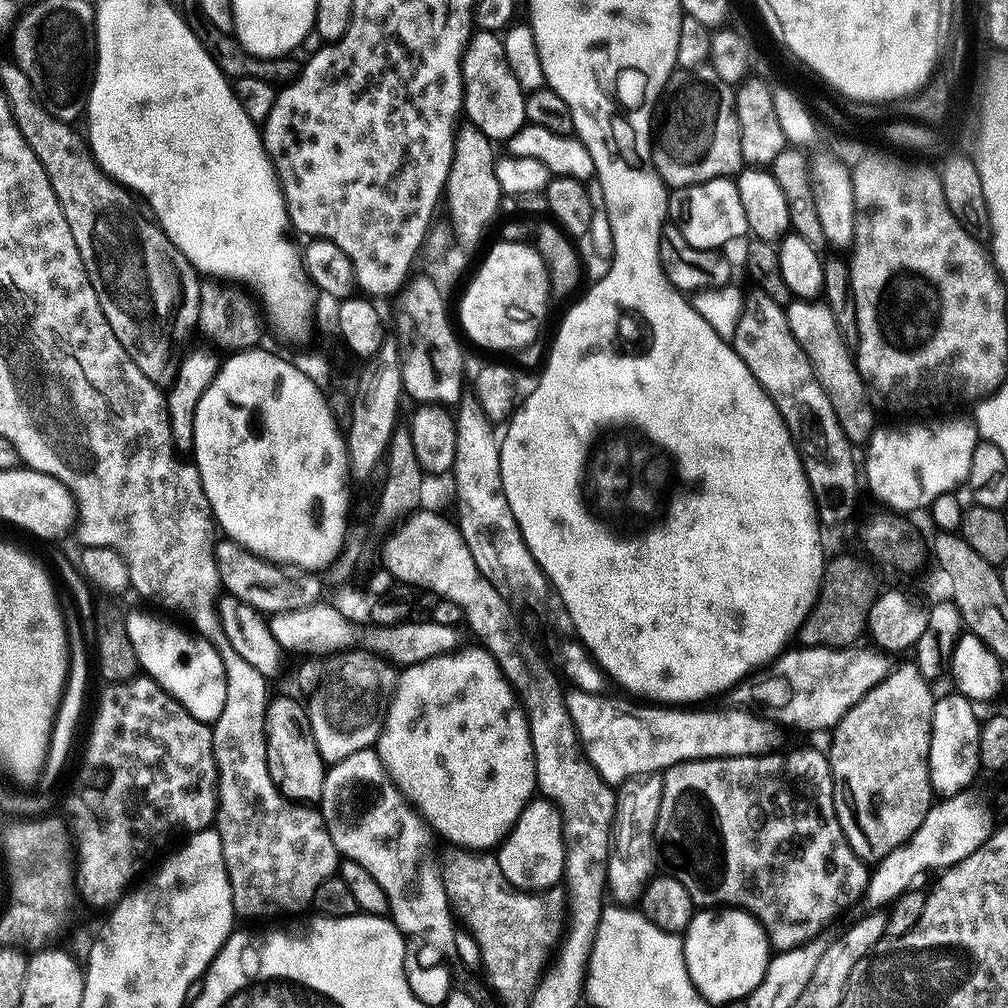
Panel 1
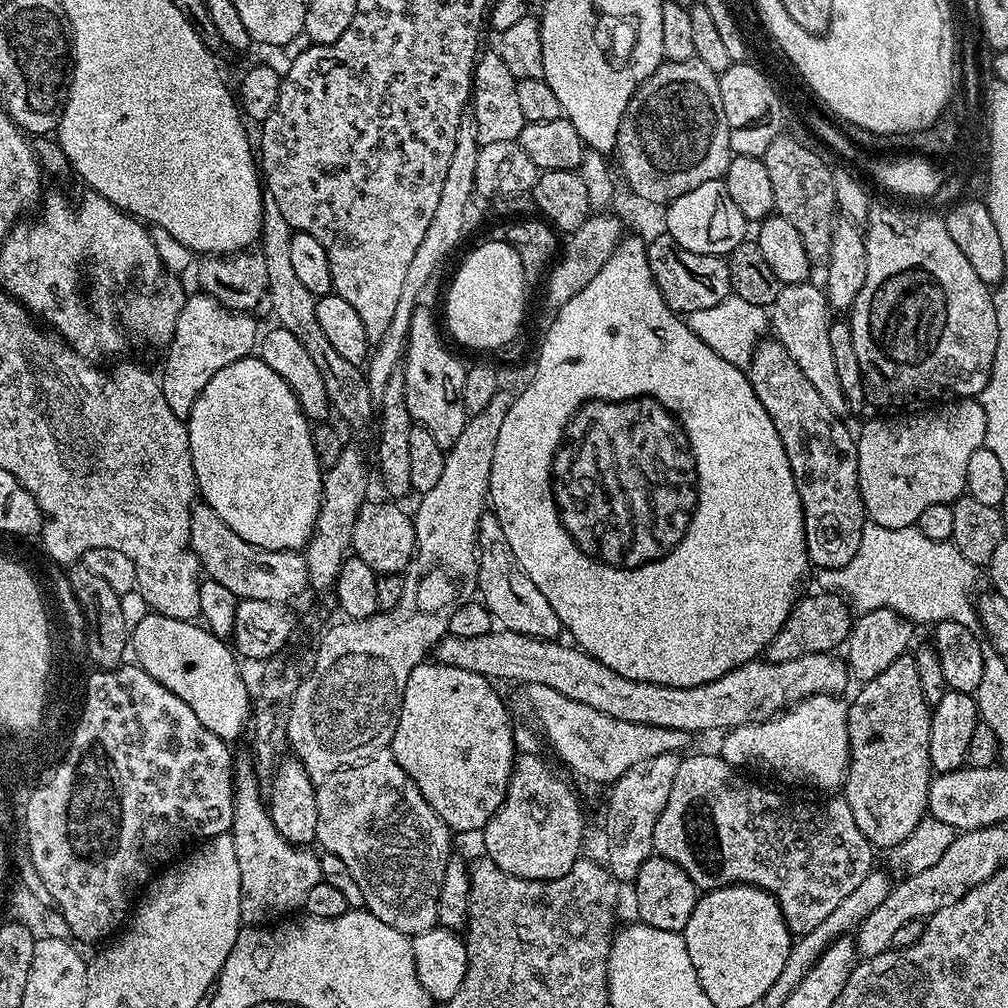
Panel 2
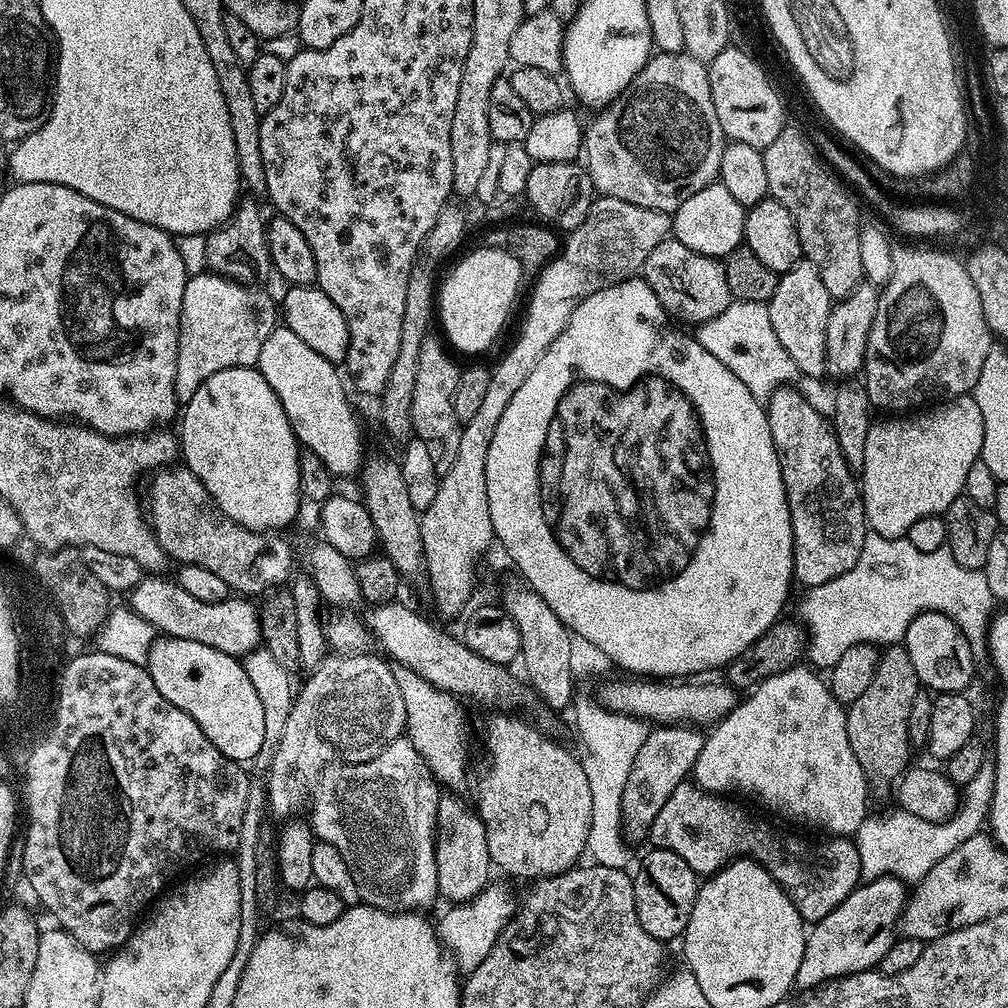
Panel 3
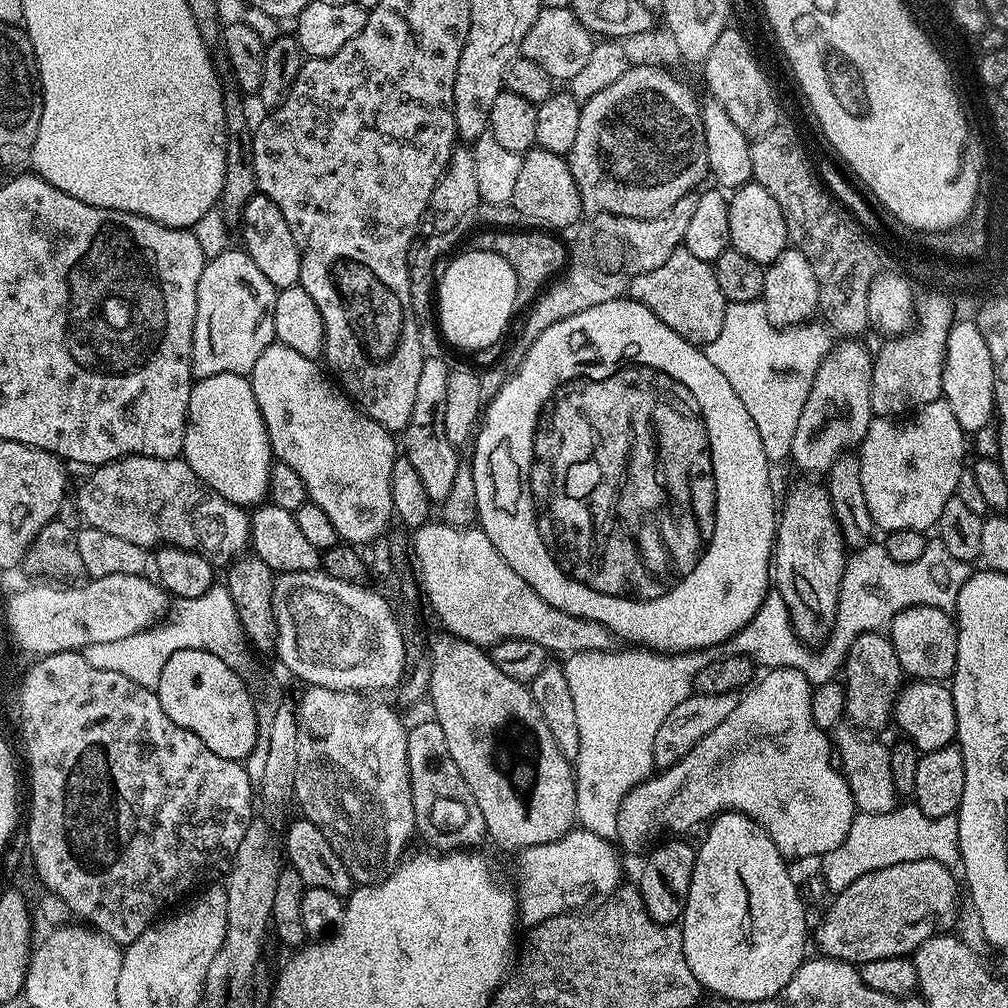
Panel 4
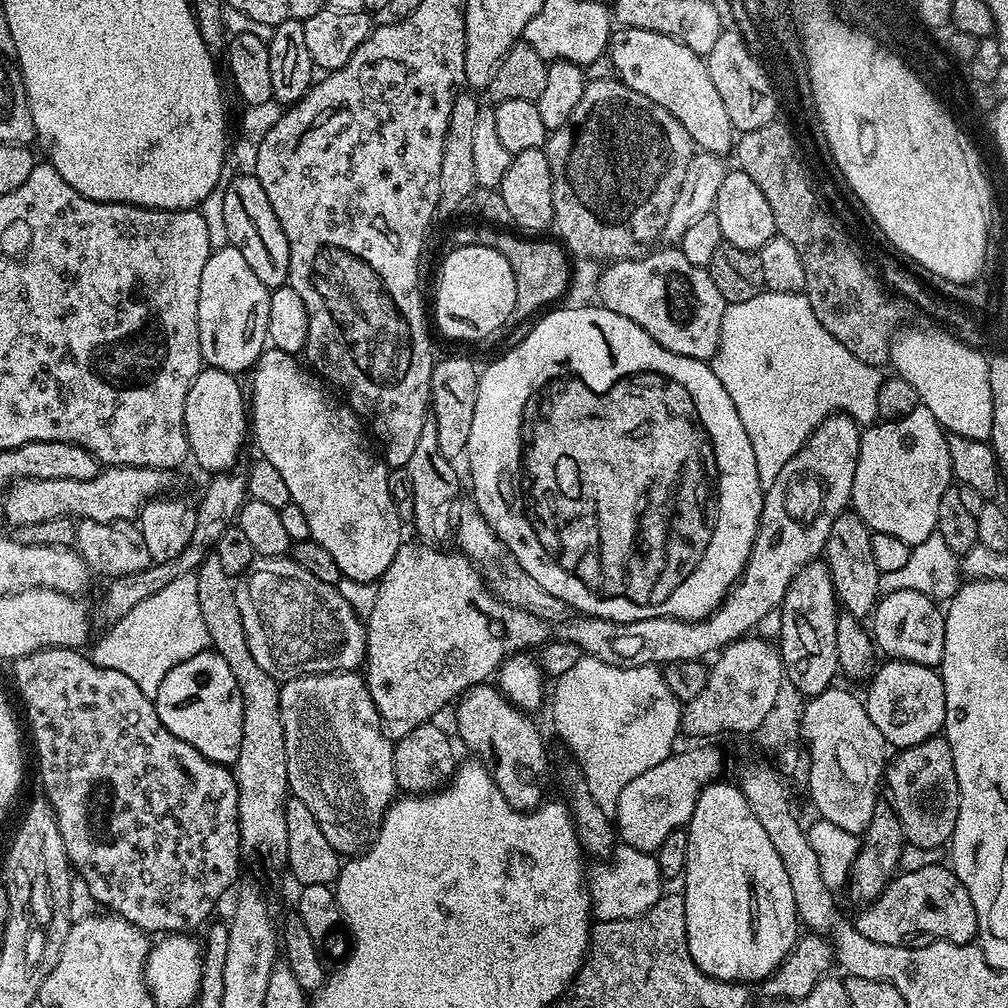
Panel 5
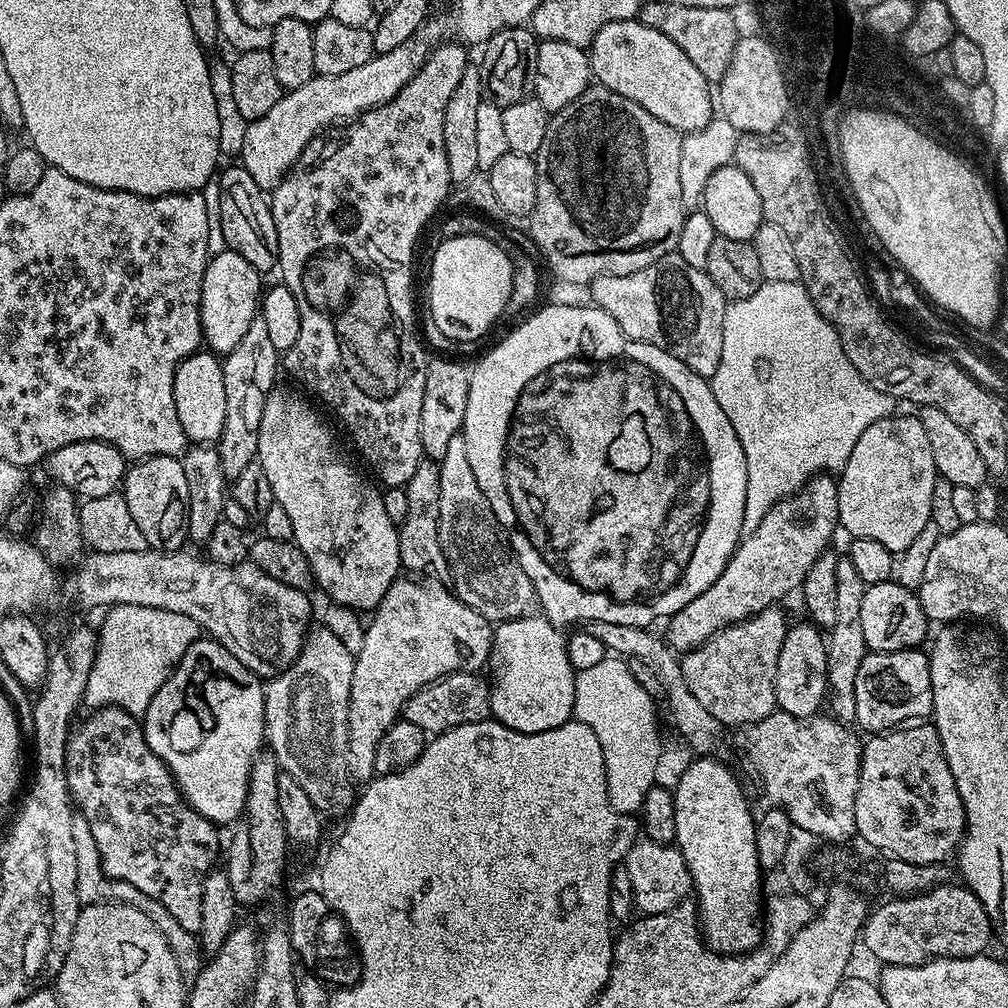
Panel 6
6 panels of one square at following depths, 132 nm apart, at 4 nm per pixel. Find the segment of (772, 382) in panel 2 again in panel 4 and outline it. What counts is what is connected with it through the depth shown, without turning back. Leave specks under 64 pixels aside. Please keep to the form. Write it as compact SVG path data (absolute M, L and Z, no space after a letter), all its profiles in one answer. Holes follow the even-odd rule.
M796 484L782 496L776 522L776 543L770 569L775 591L782 594L792 614L797 636L809 646L823 645L836 621L840 583L850 559L840 520L828 497L827 487Z

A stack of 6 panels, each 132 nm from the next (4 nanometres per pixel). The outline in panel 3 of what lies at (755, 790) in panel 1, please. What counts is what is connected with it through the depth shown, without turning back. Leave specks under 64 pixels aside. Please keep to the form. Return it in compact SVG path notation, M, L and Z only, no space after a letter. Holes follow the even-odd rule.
M695 782L679 784L674 794L666 798L666 806L658 810L658 818L654 818L650 826L648 840L651 847L674 850L674 854L678 854L678 858L686 861L686 866L690 866L690 870L694 870L700 878L707 878L713 872L719 872L733 860L747 858L758 862L780 883L782 890L790 898L790 902L794 902L798 914L805 922L826 918L826 914L830 914L830 910L841 904L861 883L859 852L849 837L829 835L824 838L828 840L803 840L800 836L791 836L790 833L751 816L746 809L739 808L734 801L728 799L732 798L707 792Z

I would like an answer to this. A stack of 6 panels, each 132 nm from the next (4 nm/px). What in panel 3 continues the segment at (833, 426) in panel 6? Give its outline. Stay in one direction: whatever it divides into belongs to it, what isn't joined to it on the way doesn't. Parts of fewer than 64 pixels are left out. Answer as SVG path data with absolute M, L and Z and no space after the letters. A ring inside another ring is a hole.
M733 300L722 314L699 325L694 335L702 347L710 350L710 354L714 354L714 358L718 358L718 362L722 362L722 366L726 366L726 370L754 394L756 400L767 401L778 389L797 379L794 362L786 350L782 350L782 342L778 342L778 334L774 334L774 326L770 326L767 304Z

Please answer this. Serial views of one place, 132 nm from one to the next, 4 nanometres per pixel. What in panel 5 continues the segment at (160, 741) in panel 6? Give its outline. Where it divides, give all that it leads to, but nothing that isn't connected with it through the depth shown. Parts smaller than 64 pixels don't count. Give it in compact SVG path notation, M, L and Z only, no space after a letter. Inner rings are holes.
M205 650L194 654L194 658L186 658L166 678L162 678L162 686L158 686L158 694L154 697L158 710L158 718L162 718L162 726L174 734L174 738L182 738L182 742L190 742L198 754L208 760L225 766L235 765L238 758L238 746L242 742L242 694L238 690L238 682L234 674L230 674L230 666L215 650Z

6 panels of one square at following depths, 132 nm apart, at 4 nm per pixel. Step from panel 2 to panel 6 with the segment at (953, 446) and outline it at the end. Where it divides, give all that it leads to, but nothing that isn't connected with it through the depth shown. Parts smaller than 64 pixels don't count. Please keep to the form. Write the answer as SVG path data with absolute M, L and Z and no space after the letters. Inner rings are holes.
M893 414L874 422L874 426L866 426L866 430L862 430L862 438L858 438L854 450L850 450L850 458L838 473L839 527L843 531L845 528L849 537L858 540L874 538L874 542L882 542L882 546L893 554L903 554L931 521L930 498L934 498L934 482L937 479L934 453L930 451L930 441L926 438L926 429L922 427L919 415Z

